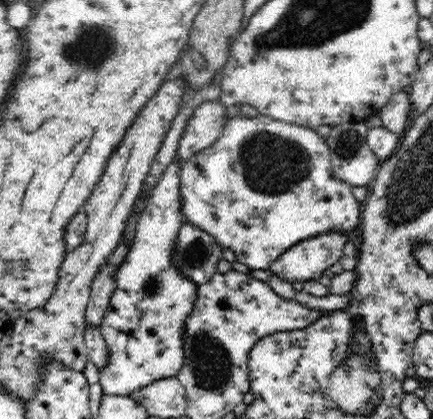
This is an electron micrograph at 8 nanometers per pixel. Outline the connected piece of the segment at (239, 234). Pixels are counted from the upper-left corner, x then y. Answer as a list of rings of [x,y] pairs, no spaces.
[[[256,114],[253,117],[236,116],[226,121],[220,138],[198,154],[192,155],[188,162],[181,165],[179,174],[179,195],[180,210],[183,214],[184,223],[200,229],[202,232],[212,236],[214,240],[223,248],[223,250],[232,250],[236,260],[254,270],[268,270],[270,264],[274,262],[282,253],[286,252],[292,246],[296,246],[302,240],[324,236],[330,232],[338,234],[348,234],[361,224],[361,213],[363,212],[361,202],[354,197],[352,193],[353,186],[344,182],[340,177],[336,177],[332,163],[330,162],[329,146],[327,139],[316,133],[315,129],[300,126],[294,123],[282,122],[275,118]]]

